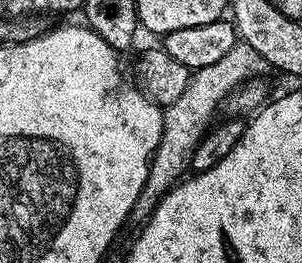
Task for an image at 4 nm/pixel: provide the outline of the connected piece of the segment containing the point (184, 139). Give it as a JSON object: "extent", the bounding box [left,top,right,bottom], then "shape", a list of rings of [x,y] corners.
{"extent":[131,42,269,218],"shape":[[[237,42],[225,58],[220,58],[218,62],[213,62],[213,66],[194,69],[190,73],[185,90],[175,100],[170,101],[163,108],[163,133],[159,139],[159,145],[151,154],[151,162],[147,165],[147,181],[137,198],[133,202],[131,216],[146,218],[151,211],[159,204],[160,198],[180,183],[181,177],[188,171],[191,163],[191,156],[195,152],[195,147],[199,144],[199,139],[207,133],[207,129],[212,125],[215,110],[224,105],[227,97],[235,89],[240,88],[249,80],[257,80],[266,77],[269,67],[265,59],[257,54],[253,47]]]}

